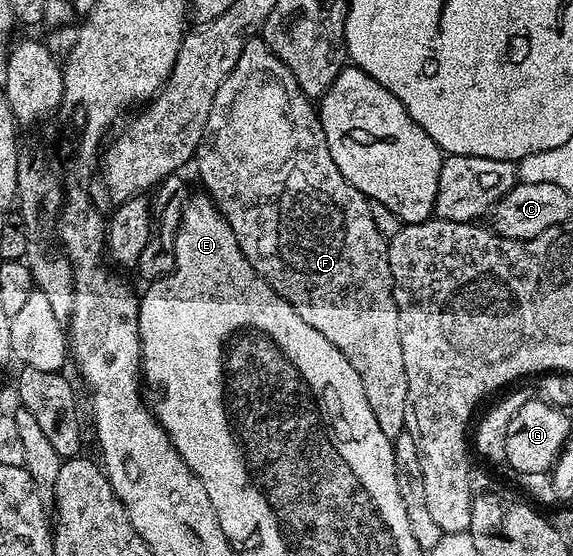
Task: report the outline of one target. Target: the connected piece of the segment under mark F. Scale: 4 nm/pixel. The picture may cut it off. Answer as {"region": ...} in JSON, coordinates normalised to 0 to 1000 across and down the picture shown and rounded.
{"region":[[[443,65],[428,77],[424,94],[417,94],[417,108],[410,113],[410,122],[396,137],[396,144],[389,144],[389,151],[382,151],[382,165],[375,165],[375,187],[368,187],[368,209],[361,209],[361,230],[354,237],[354,252],[347,259],[340,279],[340,300],[344,299],[344,313],[351,318],[351,327],[356,347],[375,365],[380,381],[393,390],[396,403],[403,410],[403,417],[410,424],[410,432],[417,439],[417,446],[424,453],[424,460],[438,475],[438,482],[445,482],[450,496],[468,511],[473,520],[494,532],[494,540],[501,540],[501,547],[508,547],[515,554],[515,561],[522,561],[522,568],[529,568],[529,576],[536,576],[536,583],[543,583],[543,590],[550,590],[550,597],[564,597],[564,604],[571,604],[571,612],[578,612],[578,619],[585,619],[585,626],[592,626],[592,633],[599,633],[599,640],[606,640],[606,647],[613,647],[613,662],[620,662],[620,669],[627,669],[627,683],[634,683],[634,705],[640,705],[640,727],[647,727],[647,741],[654,741],[654,755],[661,761],[661,770],[668,773],[668,784],[681,791],[695,788],[710,766],[710,669],[703,662],[703,619],[696,619],[696,561],[689,547],[689,532],[686,531],[686,498],[682,496],[682,482],[679,480],[679,439],[674,428],[661,417],[661,410],[654,410],[654,396],[647,396],[646,362],[639,356],[634,345],[627,345],[627,338],[620,338],[599,317],[599,309],[592,309],[592,302],[585,302],[585,288],[578,288],[578,266],[571,266],[571,245],[564,245],[564,230],[555,200],[550,196],[548,185],[531,165],[522,158],[522,151],[515,144],[515,137],[508,137],[508,122],[501,122],[501,115],[494,115],[494,108],[487,108],[487,101],[480,101],[473,94],[473,86],[454,67]]]}

